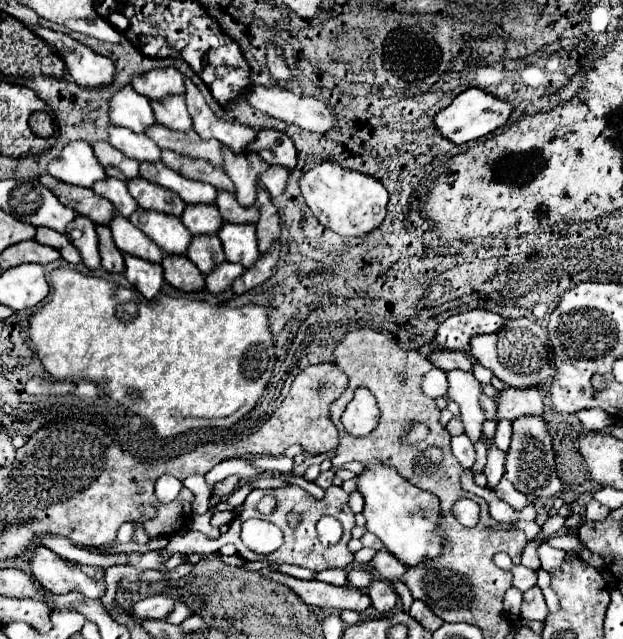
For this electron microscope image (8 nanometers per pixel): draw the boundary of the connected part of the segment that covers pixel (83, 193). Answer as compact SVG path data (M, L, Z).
M49 174L39 176L39 182L43 186L47 186L65 206L73 208L77 214L91 218L95 224L109 224L109 220L115 214L113 204L107 198L97 196L91 188L79 188L79 186L63 184Z

